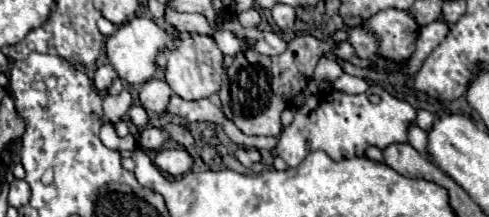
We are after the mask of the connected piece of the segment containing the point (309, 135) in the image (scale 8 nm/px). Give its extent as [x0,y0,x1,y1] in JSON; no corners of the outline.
[276,86,416,168]

